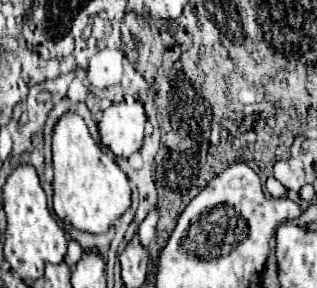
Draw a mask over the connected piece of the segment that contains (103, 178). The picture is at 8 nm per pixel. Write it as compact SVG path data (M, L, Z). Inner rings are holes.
M66 113L56 129L52 141L54 153L54 213L78 231L106 233L110 225L130 207L130 183L126 173L116 165L114 157L102 151L88 133L86 123L76 113Z

